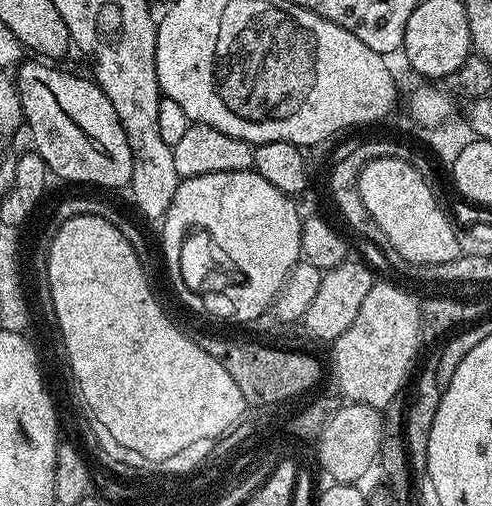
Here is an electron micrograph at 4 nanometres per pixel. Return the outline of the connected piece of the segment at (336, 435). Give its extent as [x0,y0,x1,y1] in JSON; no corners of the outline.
[317,403,383,484]

